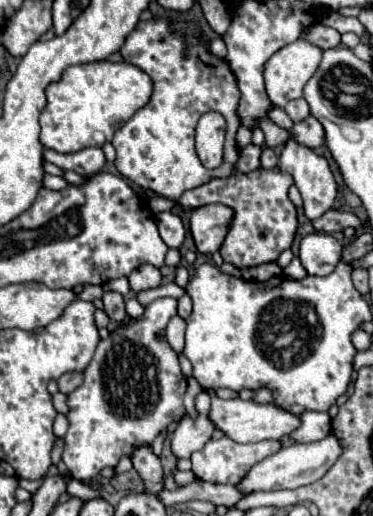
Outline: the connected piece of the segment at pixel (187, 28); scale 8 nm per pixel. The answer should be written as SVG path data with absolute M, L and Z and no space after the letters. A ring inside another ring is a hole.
M167 17L139 21L121 47L121 55L127 63L143 69L153 79L155 87L149 103L115 131L111 143L117 151L117 171L141 189L151 189L171 201L177 201L185 191L199 187L213 177L221 179L233 175L233 165L239 157L235 133L241 123L235 111L241 93L231 67L225 59L219 59L209 51L209 43L203 39L201 29L193 21L173 23ZM207 111L217 111L227 121L225 165L215 171L205 169L195 153L195 127L199 117Z

